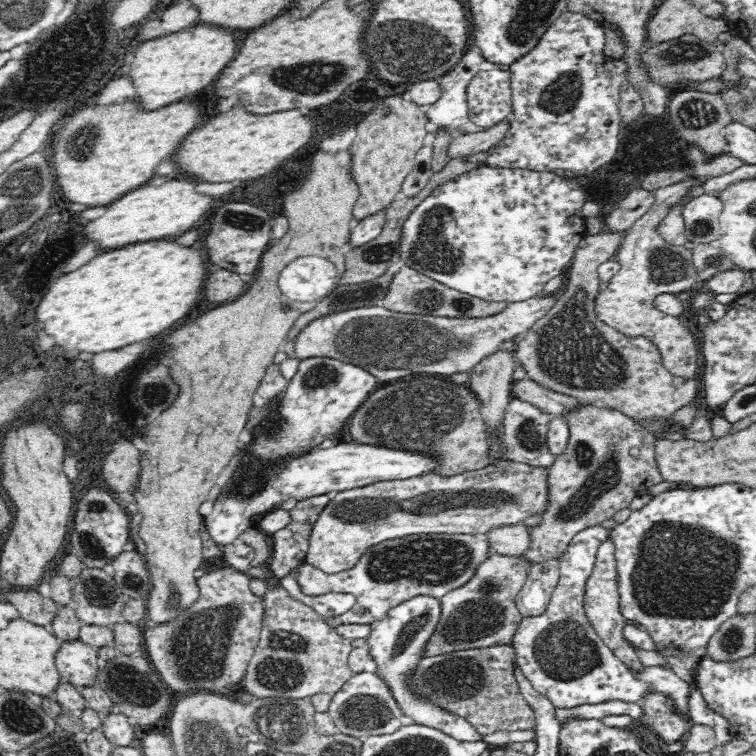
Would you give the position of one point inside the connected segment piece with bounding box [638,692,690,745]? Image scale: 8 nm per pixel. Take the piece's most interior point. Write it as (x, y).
(658, 713)

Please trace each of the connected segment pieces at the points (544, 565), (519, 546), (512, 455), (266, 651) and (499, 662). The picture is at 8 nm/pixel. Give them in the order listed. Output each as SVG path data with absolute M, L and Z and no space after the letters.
M558 558L529 564L526 582L516 598L517 609L523 618L544 614L558 581Z
M524 523L496 527L487 533L489 547L492 550L496 550L498 554L517 557L523 557L529 547L529 536L529 527Z
M512 396L503 418L503 454L508 460L530 466L548 468L554 464L557 455L550 453L547 443L549 422L556 416L542 412L534 404Z
M280 584L267 589L262 597L265 606L263 628L240 688L256 698L303 699L320 693L336 694L354 674L348 664L348 656L353 649L352 640L340 636L322 615L306 603L294 600Z
M513 645L457 650L438 656L424 657L412 670L414 674L410 676L412 679L410 687L412 693L418 694L418 697L424 697L451 714L458 714L469 720L470 725L474 726L483 737L499 731L533 730L536 726L536 713L520 692L520 685L514 675L514 662Z

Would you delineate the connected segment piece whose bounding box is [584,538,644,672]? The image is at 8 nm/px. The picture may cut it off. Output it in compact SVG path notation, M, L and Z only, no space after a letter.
M608 539L598 548L596 552L596 564L592 568L592 574L586 582L584 590L584 610L590 625L596 629L598 636L602 641L612 649L612 652L629 667L632 672L642 672L644 664L634 651L634 645L624 635L624 626L630 624L630 621L622 615L620 611L620 592L618 592L618 569L616 569L616 557L614 557L614 541Z

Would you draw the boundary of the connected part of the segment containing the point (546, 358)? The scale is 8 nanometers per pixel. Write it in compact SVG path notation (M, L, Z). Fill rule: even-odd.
M624 232L599 233L587 235L581 240L569 269L565 273L568 286L559 298L559 302L548 312L548 315L536 321L530 330L515 341L514 353L518 364L526 371L527 378L538 383L540 387L562 393L582 401L619 410L632 417L636 422L642 419L668 420L672 413L688 406L699 399L698 384L694 379L673 376L663 364L660 351L645 336L629 337L612 327L603 324L595 314L595 301L600 290L597 269L610 261L622 246Z

